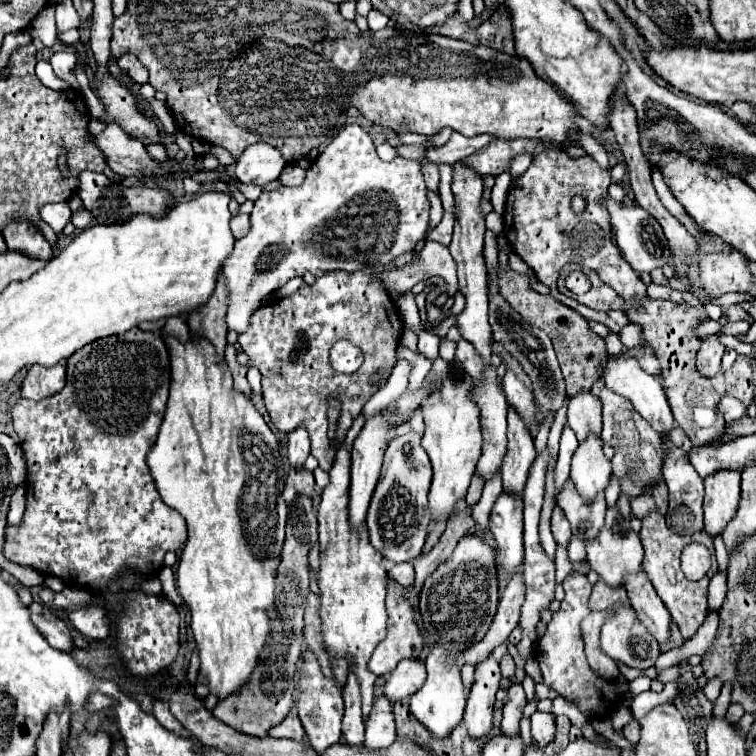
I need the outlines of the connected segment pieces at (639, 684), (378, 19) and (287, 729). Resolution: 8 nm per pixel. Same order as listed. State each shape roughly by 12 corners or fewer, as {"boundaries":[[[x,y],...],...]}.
{"boundaries":[[[640,676],[629,682],[633,696],[650,690],[652,679]],[[371,9],[367,15],[369,29],[385,29],[389,19],[383,13]],[[295,709],[269,731],[269,737],[303,741],[305,729]]]}

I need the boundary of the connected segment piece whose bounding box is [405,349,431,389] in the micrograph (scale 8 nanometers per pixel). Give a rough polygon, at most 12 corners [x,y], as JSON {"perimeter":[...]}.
{"perimeter":[[405,349],[411,363],[409,387],[417,389],[427,375],[431,361],[417,351]]}

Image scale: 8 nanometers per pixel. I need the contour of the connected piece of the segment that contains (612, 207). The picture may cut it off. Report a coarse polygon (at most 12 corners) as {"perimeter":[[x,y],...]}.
{"perimeter":[[607,197],[615,245],[635,273],[669,263],[661,225]]}

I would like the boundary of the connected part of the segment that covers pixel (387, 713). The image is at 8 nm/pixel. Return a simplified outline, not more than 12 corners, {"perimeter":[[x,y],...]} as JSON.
{"perimeter":[[377,681],[377,703],[365,725],[363,747],[385,749],[397,739],[391,703]]}

